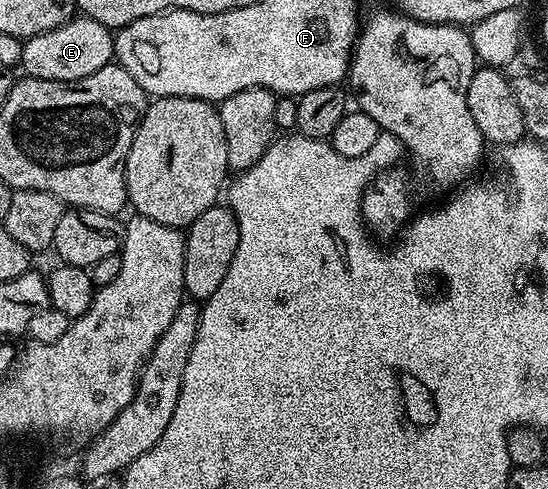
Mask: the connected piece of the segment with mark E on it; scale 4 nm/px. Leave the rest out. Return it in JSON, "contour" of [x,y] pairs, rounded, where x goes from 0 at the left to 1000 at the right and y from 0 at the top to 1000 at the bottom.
{"contour":[[[135,35],[86,67],[44,82],[46,98],[35,137],[55,162],[135,170],[151,157],[166,157],[166,149],[181,149],[181,141],[208,127],[208,78],[208,65],[181,43]]]}

